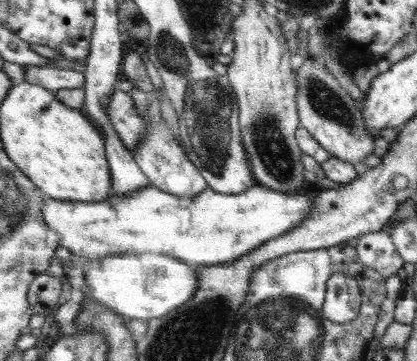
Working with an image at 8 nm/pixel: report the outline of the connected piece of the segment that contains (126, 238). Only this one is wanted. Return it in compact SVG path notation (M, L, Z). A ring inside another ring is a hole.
M153 185L143 189L114 195L105 201L73 202L61 201L44 194L42 199L42 215L48 226L59 233L60 244L66 247L73 256L101 258L109 255L127 253L153 253L173 256L182 259L193 268L218 263L233 263L242 255L257 249L274 237L280 237L294 229L304 221L310 213L317 191L304 194L303 192L282 192L261 185L253 185L238 194L222 194L209 188L193 197L185 197L161 191Z

